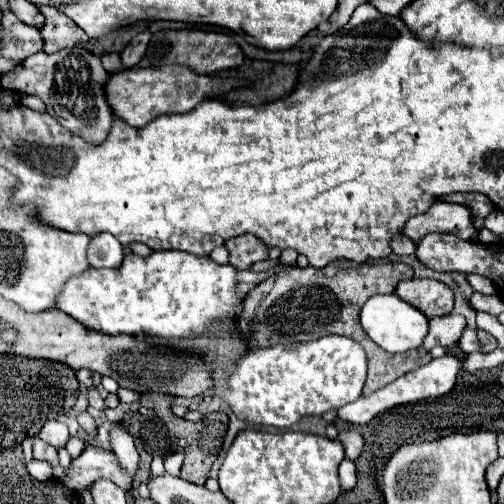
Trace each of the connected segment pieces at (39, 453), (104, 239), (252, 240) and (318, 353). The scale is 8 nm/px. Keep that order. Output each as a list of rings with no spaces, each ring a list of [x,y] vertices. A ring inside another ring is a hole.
[[[35,438],[35,444],[33,444],[33,458],[37,460],[45,460],[49,464],[59,464],[59,458],[57,458],[57,448],[53,448],[51,444]]]
[[[99,232],[91,236],[87,248],[87,260],[93,268],[117,268],[123,262],[123,248],[117,238],[109,232]]]
[[[253,234],[235,236],[235,238],[227,240],[225,246],[229,248],[229,264],[239,270],[245,270],[259,260],[267,260],[267,256],[269,256],[269,246]]]
[[[333,334],[307,344],[273,346],[267,350],[263,348],[247,350],[239,358],[239,362],[235,364],[235,370],[227,380],[227,390],[223,400],[233,408],[233,412],[239,418],[249,420],[251,424],[289,428],[301,416],[321,416],[331,408],[341,408],[343,404],[357,400],[361,396],[365,378],[367,378],[367,356],[363,346],[347,336]]]

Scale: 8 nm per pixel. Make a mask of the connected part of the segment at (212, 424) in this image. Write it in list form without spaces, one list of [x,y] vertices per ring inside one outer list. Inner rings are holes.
[[[159,410],[159,414],[165,414],[165,418],[171,422],[171,430],[187,438],[187,448],[185,448],[185,462],[181,468],[181,478],[193,484],[203,486],[205,480],[209,478],[211,464],[215,462],[217,454],[221,452],[221,444],[227,432],[229,418],[225,412],[213,412],[205,414],[203,420],[199,422],[187,422],[183,418],[171,416],[171,410]]]

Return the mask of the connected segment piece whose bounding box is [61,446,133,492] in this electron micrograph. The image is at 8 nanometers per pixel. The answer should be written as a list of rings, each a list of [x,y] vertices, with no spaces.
[[[85,446],[85,450],[71,462],[61,480],[67,484],[67,488],[83,492],[99,478],[107,478],[119,484],[119,488],[123,490],[129,490],[133,482],[131,476],[123,476],[123,470],[119,468],[119,464],[115,464],[115,456],[99,446]]]

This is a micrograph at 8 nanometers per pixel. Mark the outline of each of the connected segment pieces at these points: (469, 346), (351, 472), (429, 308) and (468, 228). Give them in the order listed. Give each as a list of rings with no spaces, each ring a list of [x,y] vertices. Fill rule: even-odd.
[[[465,328],[465,330],[463,330],[463,338],[459,340],[459,346],[461,346],[463,352],[475,352],[475,350],[479,350],[479,342],[477,342],[475,330]],[[461,342],[463,342],[463,346],[461,346]]]
[[[345,458],[339,466],[339,478],[341,478],[341,488],[351,490],[355,486],[355,462]]]
[[[413,278],[409,282],[401,282],[395,294],[419,308],[427,318],[447,316],[453,310],[453,290],[431,278]]]
[[[435,202],[431,210],[411,218],[403,228],[403,234],[415,242],[431,232],[455,234],[461,240],[479,240],[479,232],[475,230],[471,220],[471,210],[461,204]]]

